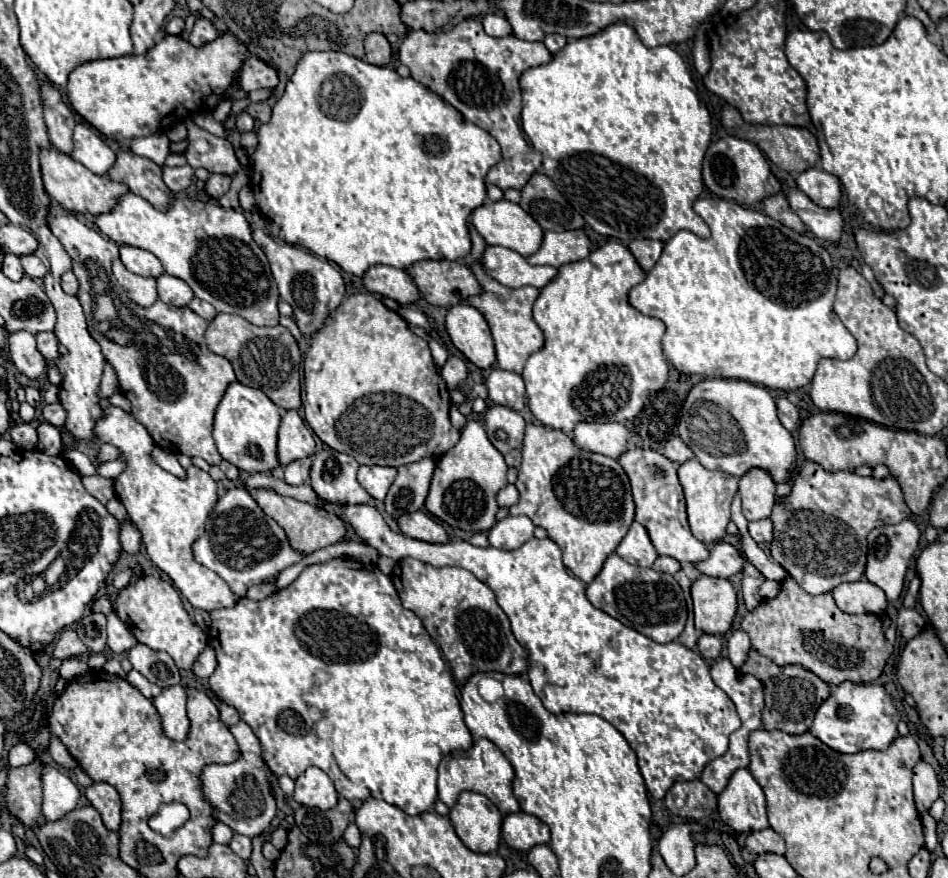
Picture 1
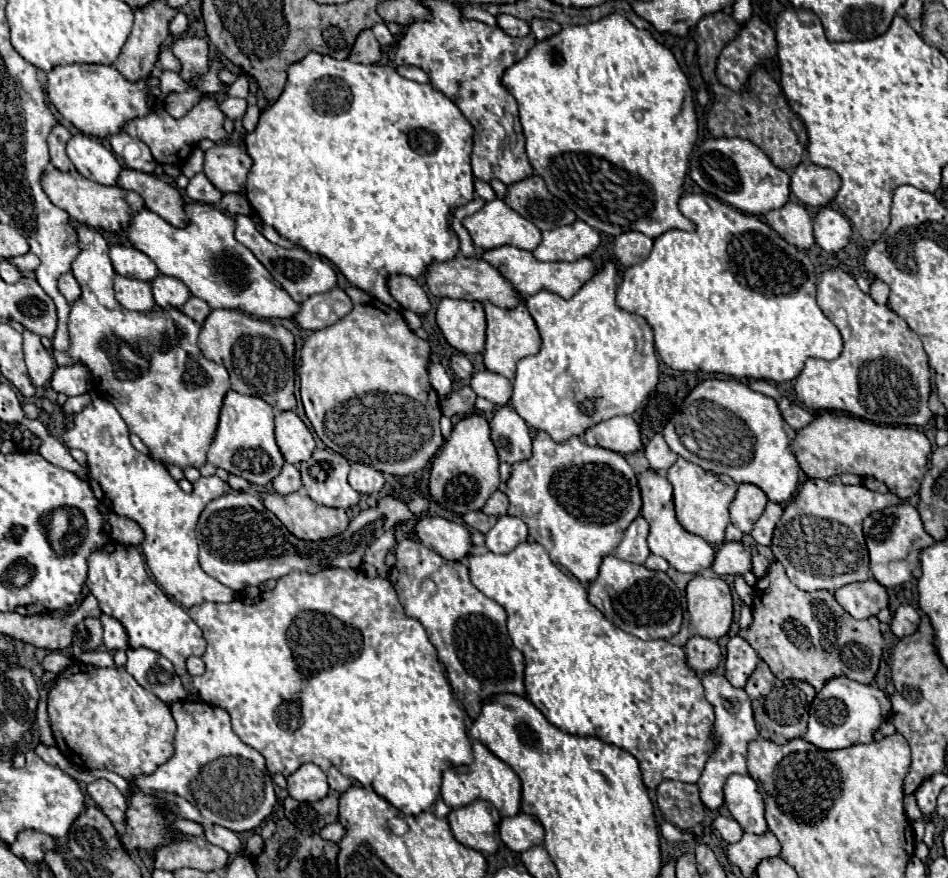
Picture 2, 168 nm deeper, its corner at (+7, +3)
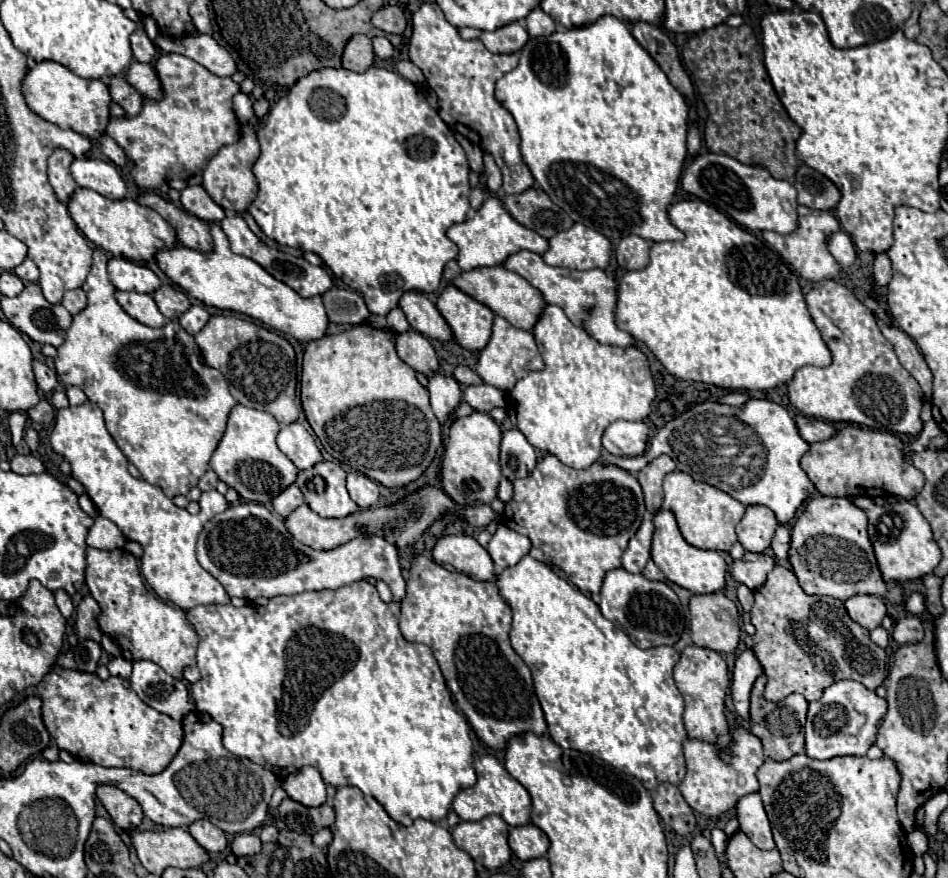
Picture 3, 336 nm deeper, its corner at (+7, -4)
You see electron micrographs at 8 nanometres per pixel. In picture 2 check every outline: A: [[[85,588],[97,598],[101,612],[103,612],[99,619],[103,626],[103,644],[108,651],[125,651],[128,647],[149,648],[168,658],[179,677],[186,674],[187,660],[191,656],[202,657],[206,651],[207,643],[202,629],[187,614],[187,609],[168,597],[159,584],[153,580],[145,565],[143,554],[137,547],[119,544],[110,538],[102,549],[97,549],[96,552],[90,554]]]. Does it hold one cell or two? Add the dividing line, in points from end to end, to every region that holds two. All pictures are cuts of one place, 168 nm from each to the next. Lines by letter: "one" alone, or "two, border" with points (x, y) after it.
A: two, border (102, 613), (115, 617), (121, 623), (127, 633), (129, 646)

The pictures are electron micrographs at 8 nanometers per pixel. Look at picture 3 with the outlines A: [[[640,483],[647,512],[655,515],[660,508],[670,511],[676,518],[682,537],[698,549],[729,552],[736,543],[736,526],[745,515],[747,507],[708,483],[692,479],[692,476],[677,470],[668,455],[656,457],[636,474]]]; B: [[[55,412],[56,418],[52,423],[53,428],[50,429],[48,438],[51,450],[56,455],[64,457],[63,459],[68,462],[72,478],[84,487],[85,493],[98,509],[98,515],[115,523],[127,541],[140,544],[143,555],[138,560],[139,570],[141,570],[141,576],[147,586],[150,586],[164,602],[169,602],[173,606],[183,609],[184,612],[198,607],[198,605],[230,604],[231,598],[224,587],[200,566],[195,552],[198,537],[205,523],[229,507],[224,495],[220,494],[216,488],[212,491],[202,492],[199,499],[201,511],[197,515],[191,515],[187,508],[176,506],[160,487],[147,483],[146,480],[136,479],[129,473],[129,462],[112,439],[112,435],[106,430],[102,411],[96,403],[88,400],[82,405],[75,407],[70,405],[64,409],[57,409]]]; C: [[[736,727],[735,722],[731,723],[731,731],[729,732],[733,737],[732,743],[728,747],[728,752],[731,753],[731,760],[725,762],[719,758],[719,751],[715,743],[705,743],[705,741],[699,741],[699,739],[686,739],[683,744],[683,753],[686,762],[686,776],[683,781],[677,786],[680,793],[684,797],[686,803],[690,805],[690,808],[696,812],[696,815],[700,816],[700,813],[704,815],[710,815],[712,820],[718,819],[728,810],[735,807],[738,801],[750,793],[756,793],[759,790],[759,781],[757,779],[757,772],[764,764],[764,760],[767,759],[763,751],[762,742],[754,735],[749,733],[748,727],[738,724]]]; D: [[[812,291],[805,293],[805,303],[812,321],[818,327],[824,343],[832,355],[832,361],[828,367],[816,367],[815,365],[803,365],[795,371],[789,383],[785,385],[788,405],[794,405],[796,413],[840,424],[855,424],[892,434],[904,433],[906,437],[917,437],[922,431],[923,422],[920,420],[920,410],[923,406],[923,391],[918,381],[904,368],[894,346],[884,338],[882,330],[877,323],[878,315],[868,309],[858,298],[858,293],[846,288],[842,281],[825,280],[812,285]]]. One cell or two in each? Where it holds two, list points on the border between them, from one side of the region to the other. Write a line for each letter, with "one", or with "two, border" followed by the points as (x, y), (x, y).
A: two, border (676, 470), (668, 472), (662, 479), (662, 507)
B: one
C: one
D: one

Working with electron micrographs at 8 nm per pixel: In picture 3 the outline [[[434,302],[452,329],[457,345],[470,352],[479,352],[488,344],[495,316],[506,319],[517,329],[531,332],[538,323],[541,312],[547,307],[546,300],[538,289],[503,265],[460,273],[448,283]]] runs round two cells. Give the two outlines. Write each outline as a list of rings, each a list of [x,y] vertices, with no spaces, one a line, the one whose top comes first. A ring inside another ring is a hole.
[[[503,265],[483,267],[465,271],[457,275],[451,284],[464,291],[486,307],[494,311],[495,316],[509,321],[513,327],[531,332],[538,323],[541,312],[547,307],[546,300],[538,289],[532,287],[524,277],[506,269]]]
[[[451,283],[434,302],[452,329],[457,345],[479,352],[488,344],[495,319],[492,309]]]

